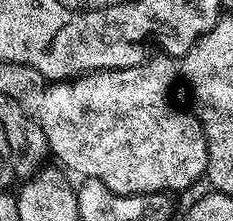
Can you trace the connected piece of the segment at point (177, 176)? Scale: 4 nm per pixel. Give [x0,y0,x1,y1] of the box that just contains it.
[38,53,208,195]

